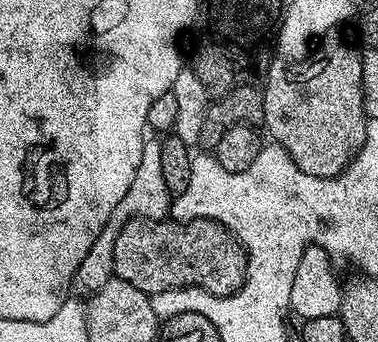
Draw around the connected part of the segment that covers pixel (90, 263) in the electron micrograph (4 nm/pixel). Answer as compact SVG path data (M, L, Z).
M145 142L142 161L138 165L138 173L134 173L134 181L130 185L126 197L122 197L122 201L118 201L118 209L114 209L114 213L110 213L110 221L106 221L102 233L98 233L98 241L94 241L90 253L86 253L86 257L82 257L82 265L76 274L75 286L77 288L81 287L82 290L88 291L87 293L94 293L102 284L113 278L112 250L114 249L114 241L118 237L118 233L122 233L122 229L131 219L157 220L165 218L169 214L174 199L169 194L165 178L162 177L159 153L159 142Z

